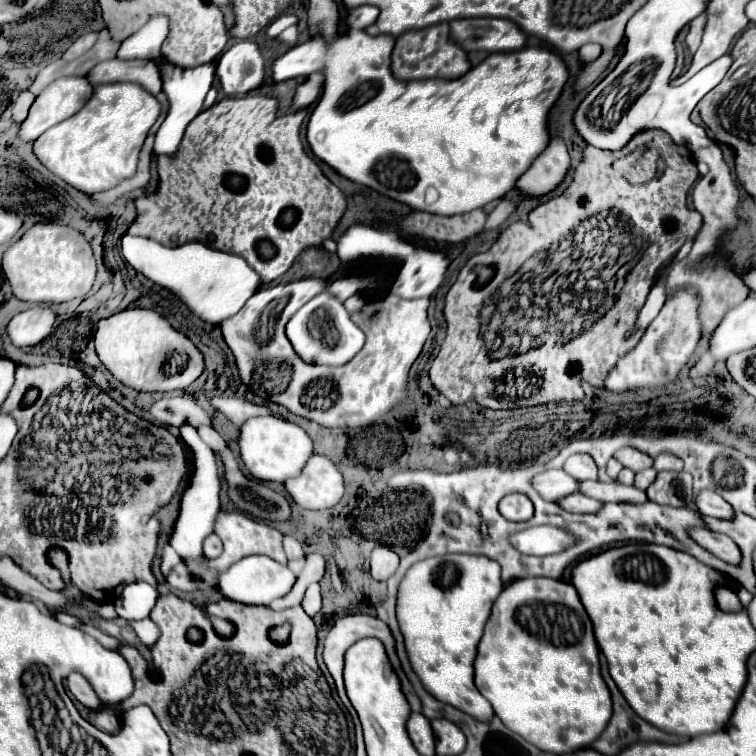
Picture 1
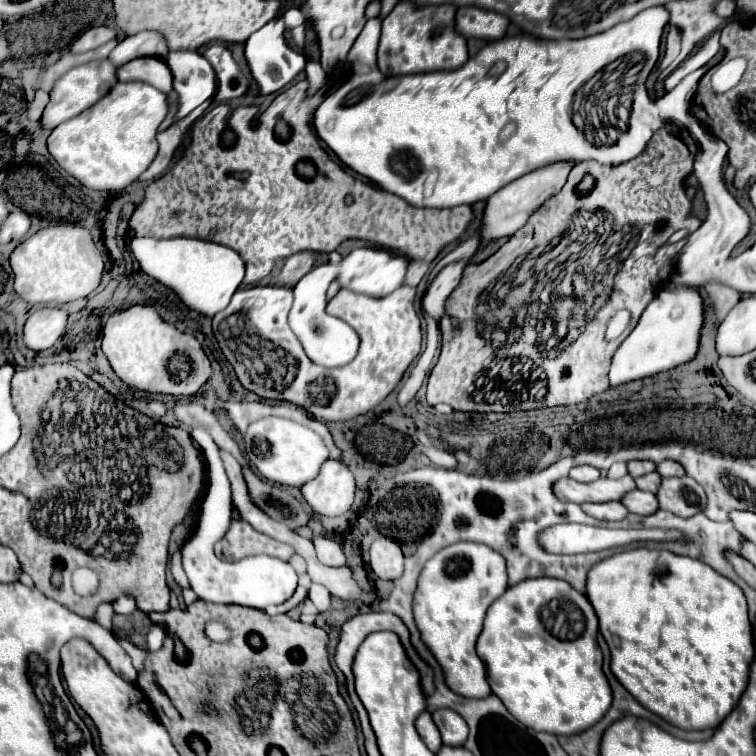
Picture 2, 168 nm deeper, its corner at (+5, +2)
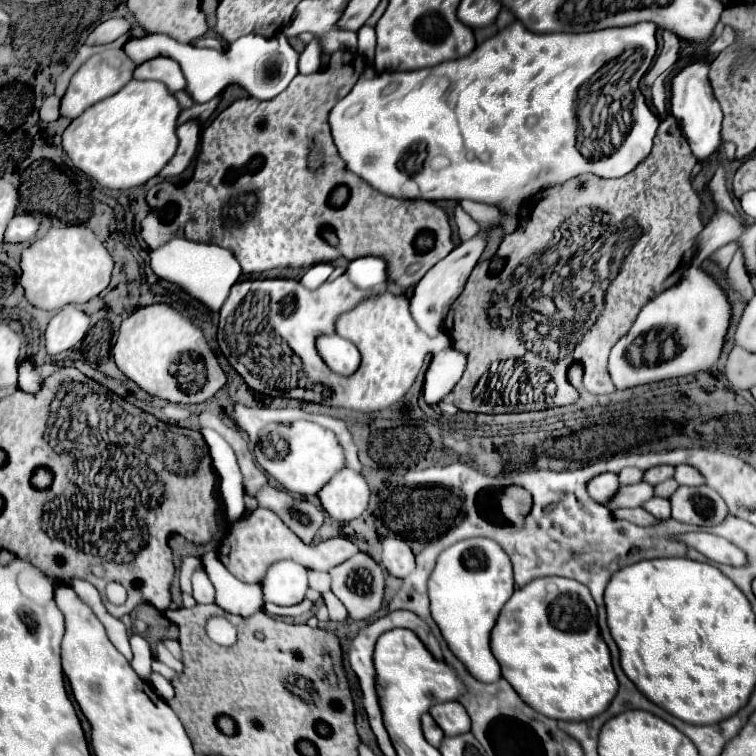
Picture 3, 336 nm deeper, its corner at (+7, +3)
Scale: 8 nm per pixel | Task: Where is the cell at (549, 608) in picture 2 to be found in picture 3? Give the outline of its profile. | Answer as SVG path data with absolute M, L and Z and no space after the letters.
M546 576L536 578L528 586L518 588L504 604L500 618L492 630L492 652L496 654L502 676L512 682L514 690L540 714L556 720L588 720L602 714L618 692L618 680L612 668L610 650L600 636L596 624L596 604L590 590L572 578Z

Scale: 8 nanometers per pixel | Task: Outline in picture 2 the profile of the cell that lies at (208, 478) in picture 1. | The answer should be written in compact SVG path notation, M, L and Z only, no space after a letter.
M192 429L190 437L200 447L204 461L206 461L206 491L204 491L204 497L199 501L197 524L180 549L183 568L188 575L190 587L194 589L194 593L200 599L210 601L210 603L234 603L234 605L254 607L254 609L266 609L268 605L284 603L286 599L292 597L296 583L298 583L296 571L292 569L290 563L286 563L282 559L266 557L266 555L246 557L236 563L228 563L228 561L220 561L215 555L215 542L225 535L230 525L230 519L232 519L230 481L228 481L224 465L220 461L218 445L210 439L210 435L206 435L206 431L202 431L202 429Z

